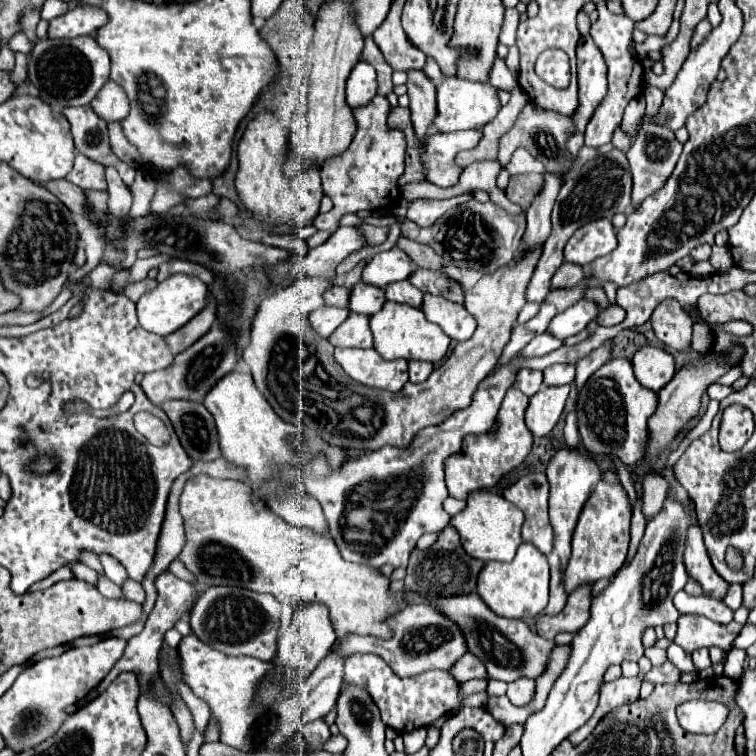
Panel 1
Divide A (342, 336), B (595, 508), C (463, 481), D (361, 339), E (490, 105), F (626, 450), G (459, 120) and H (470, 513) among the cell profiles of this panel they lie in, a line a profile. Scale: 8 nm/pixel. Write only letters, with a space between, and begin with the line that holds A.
A D
B
C
E G
F
H

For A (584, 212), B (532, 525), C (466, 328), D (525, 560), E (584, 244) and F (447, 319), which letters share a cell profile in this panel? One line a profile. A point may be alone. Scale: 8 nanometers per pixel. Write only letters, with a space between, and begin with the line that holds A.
A
B
C F
D
E

